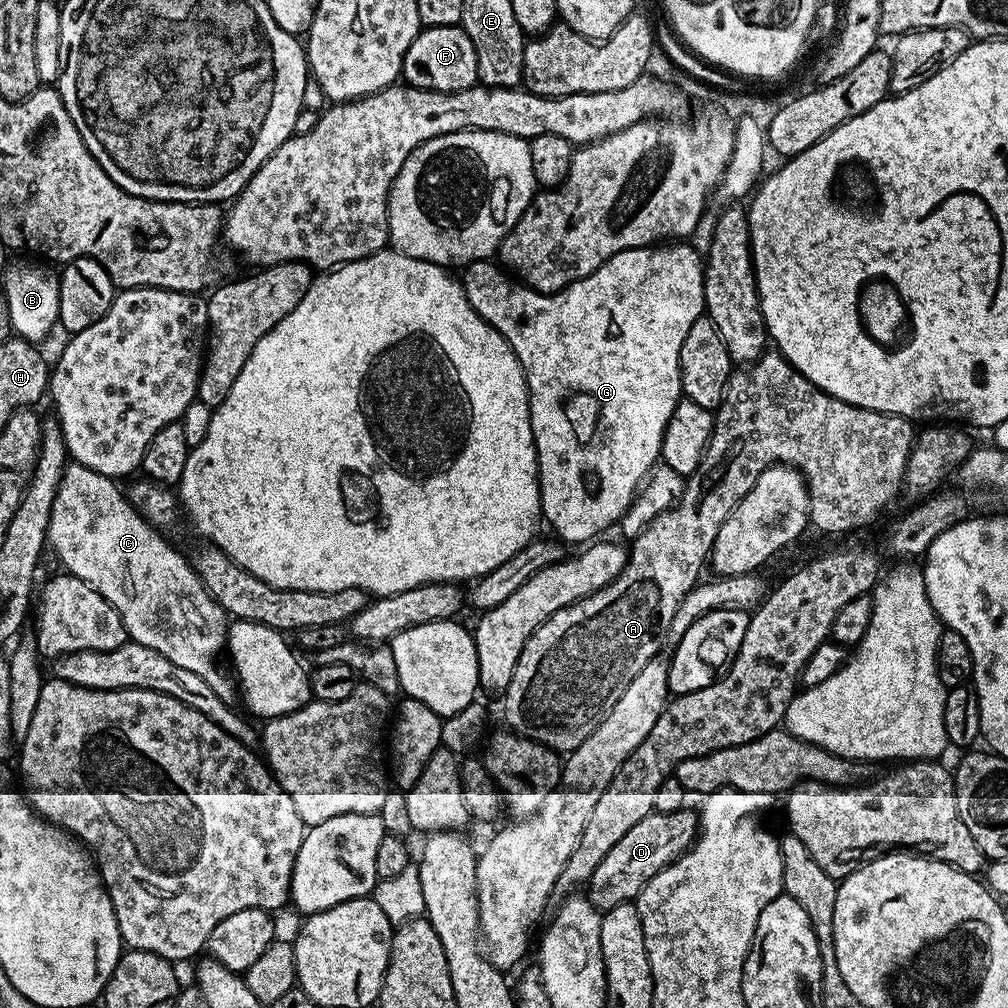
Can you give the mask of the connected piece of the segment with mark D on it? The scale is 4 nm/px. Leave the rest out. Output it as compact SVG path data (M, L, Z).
M681 810L679 812L657 812L653 811L638 826L634 826L598 862L598 870L588 879L586 895L589 902L596 907L596 911L603 914L614 910L614 906L635 901L636 897L658 874L667 866L676 861L677 856L684 855L693 844L696 843L700 831L700 818L695 811Z

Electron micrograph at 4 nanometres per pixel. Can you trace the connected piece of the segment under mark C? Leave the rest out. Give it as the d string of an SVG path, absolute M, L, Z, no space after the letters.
M75 462L69 463L54 498L48 523L47 547L56 551L67 575L82 578L82 582L98 590L98 594L102 594L102 598L106 598L106 602L118 610L131 643L158 650L158 654L174 662L174 666L182 666L182 670L198 674L202 682L215 685L216 675L220 672L220 656L222 660L228 643L229 617L224 608L214 602L192 569L189 557L183 556L174 545L167 544L160 537L163 535L140 517L122 488L116 484L119 483L113 477L103 476Z

